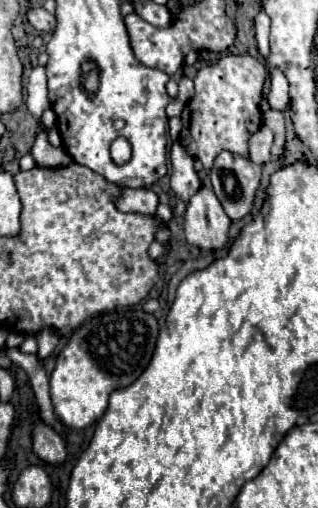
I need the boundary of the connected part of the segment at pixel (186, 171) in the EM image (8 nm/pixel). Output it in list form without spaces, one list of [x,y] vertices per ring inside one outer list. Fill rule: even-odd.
[[[175,142],[171,146],[171,190],[187,204],[189,196],[193,196],[197,188],[201,188],[201,180],[193,168],[193,160],[187,156],[185,148]]]

